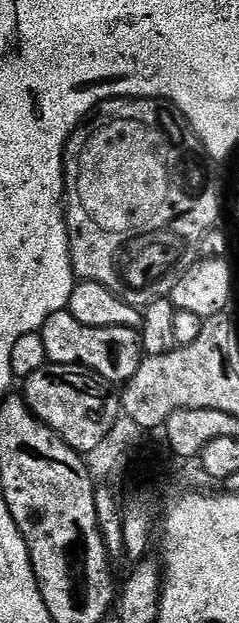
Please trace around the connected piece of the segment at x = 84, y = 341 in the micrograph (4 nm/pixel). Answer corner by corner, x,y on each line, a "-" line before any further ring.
66,309
50,316
38,333
51,362
79,365
113,385
123,385
132,379
146,358
137,328
82,325
82,321
74,321

